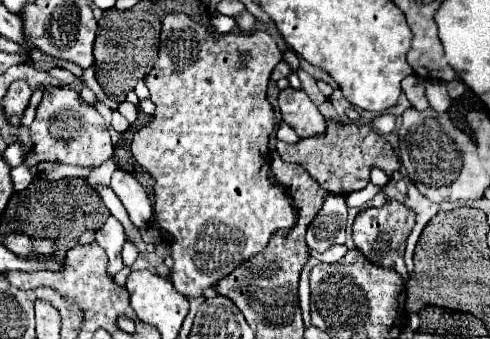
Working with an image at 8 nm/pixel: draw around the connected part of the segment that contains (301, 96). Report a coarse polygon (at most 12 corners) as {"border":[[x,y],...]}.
{"border":[[284,88],[282,120],[300,138],[326,130],[326,120],[304,90]]}

